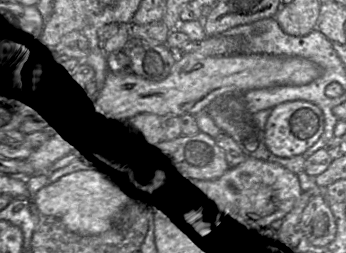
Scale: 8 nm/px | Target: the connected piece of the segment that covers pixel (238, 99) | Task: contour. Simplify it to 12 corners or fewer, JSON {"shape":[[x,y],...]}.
{"shape":[[228,92],[206,112],[247,157],[277,163],[296,175],[304,154],[283,158],[268,150],[242,92]]}

